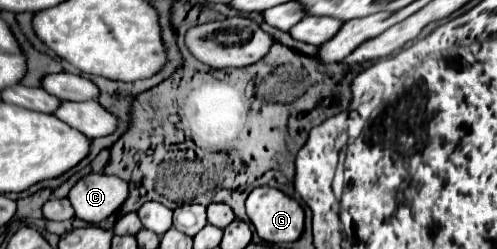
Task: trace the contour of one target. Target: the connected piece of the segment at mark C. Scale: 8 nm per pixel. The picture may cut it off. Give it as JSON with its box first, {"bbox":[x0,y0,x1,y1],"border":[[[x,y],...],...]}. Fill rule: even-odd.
{"bbox":[68,173,128,223],"border":[[[90,173],[78,179],[68,199],[78,219],[86,223],[100,223],[114,213],[128,197],[128,183],[104,173]]]}

